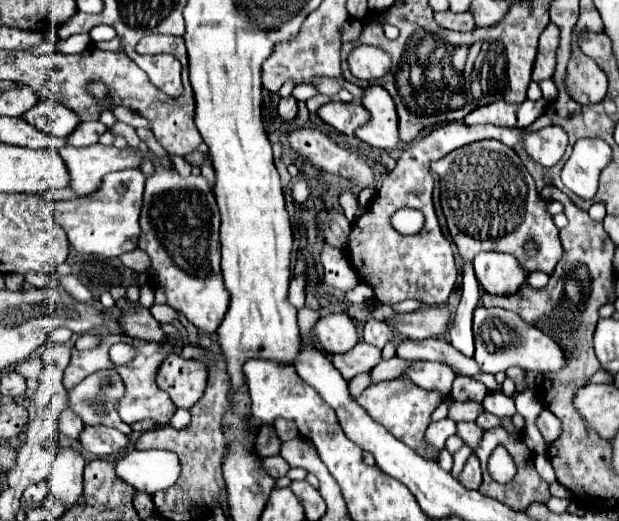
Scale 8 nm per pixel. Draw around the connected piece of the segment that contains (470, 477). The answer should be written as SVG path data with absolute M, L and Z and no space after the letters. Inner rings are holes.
M472 454L460 474L460 484L468 490L478 490L478 486L482 484L482 472L480 472L480 462L478 458Z

